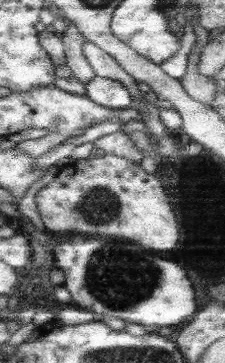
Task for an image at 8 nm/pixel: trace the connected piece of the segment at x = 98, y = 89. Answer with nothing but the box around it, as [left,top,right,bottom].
[86,76,133,108]

